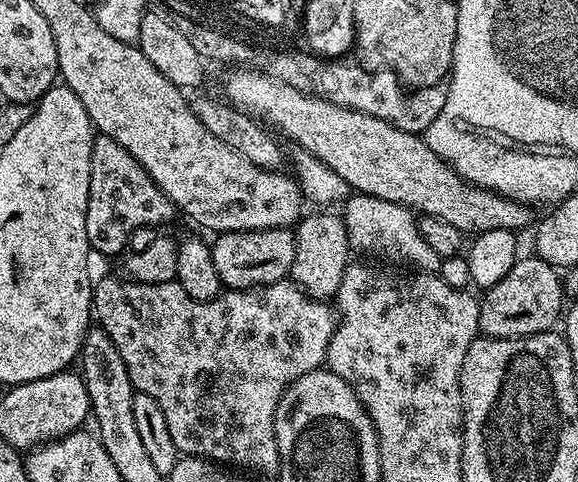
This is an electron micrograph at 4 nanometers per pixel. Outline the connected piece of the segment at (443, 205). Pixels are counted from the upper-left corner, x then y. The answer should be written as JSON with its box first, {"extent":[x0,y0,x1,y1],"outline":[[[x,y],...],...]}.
{"extent":[223,68,534,236],"outline":[[[256,68],[233,70],[236,71],[224,82],[223,97],[242,112],[251,114],[257,120],[263,120],[273,131],[281,130],[290,141],[297,142],[296,146],[301,151],[313,154],[328,164],[334,172],[338,172],[338,175],[346,180],[346,184],[351,186],[355,193],[378,196],[378,200],[390,200],[394,204],[402,204],[421,215],[438,216],[438,220],[447,220],[450,224],[454,224],[454,228],[464,231],[468,236],[491,230],[517,232],[516,230],[522,229],[523,226],[533,225],[534,217],[532,218],[531,212],[528,211],[531,209],[525,203],[495,194],[492,190],[476,186],[458,176],[458,172],[454,172],[452,166],[445,164],[430,149],[421,135],[394,128],[394,124],[386,124],[386,120],[378,120],[369,114],[342,108],[338,104],[330,104],[324,98],[315,97],[303,89],[300,91],[298,87],[291,86],[280,78],[259,74]]]}

